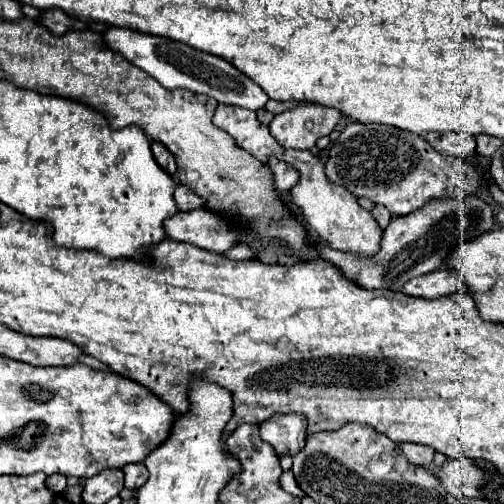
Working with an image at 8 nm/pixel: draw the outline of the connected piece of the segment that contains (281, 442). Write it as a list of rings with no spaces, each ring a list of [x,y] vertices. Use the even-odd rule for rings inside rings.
[[[276,414],[260,423],[262,441],[270,443],[278,455],[296,455],[304,447],[307,419],[302,414]]]

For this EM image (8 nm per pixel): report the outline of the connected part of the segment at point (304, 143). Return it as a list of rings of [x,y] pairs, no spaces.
[[[298,105],[276,115],[270,123],[272,137],[286,149],[312,149],[316,141],[330,135],[340,119],[340,111],[322,105]]]

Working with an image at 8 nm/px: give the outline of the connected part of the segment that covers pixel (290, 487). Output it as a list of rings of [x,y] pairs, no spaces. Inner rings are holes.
[[[284,471],[282,473],[282,477],[280,477],[280,485],[290,493],[290,495],[294,495],[294,497],[304,497],[304,493],[302,493],[302,489],[298,487],[298,483],[296,483],[296,479],[294,479],[294,475],[292,475],[292,471]]]

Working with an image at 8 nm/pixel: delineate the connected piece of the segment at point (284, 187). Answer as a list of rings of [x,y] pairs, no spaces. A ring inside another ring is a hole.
[[[270,159],[268,167],[270,167],[272,175],[274,175],[274,185],[278,187],[280,193],[288,193],[290,187],[296,185],[296,181],[300,179],[300,173],[292,165],[288,165],[288,163],[280,161],[280,159]]]

